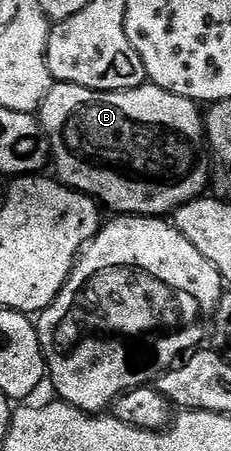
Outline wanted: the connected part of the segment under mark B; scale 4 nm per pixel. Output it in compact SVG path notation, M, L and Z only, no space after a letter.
M57 82L40 106L39 119L49 140L52 167L57 167L56 179L62 184L93 197L113 214L165 218L187 202L206 195L205 187L211 184L205 116L197 108L198 101L171 94L152 82L126 92L96 92Z

